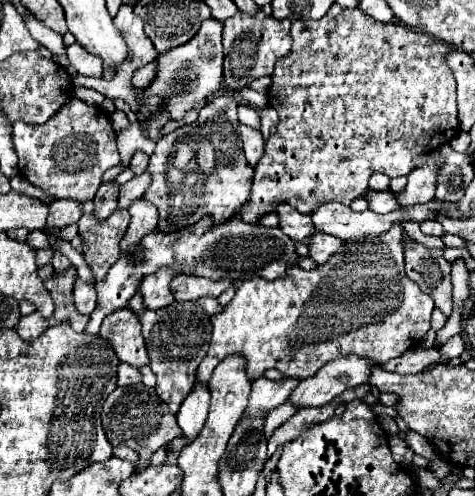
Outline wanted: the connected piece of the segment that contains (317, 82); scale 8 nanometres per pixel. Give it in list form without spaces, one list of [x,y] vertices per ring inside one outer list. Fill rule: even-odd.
[[[333,4],[329,8],[327,16],[321,20],[295,20],[291,26],[291,38],[293,38],[293,48],[291,48],[289,56],[281,58],[275,64],[275,72],[271,76],[273,82],[267,90],[267,104],[271,108],[275,108],[279,114],[277,134],[273,134],[269,138],[269,142],[265,144],[265,154],[255,168],[251,200],[241,206],[241,210],[235,214],[235,218],[249,222],[249,224],[257,224],[263,214],[275,212],[277,204],[289,204],[297,212],[303,212],[303,214],[311,214],[317,206],[327,204],[327,202],[341,202],[341,204],[349,206],[355,198],[365,196],[365,192],[369,190],[367,182],[369,182],[371,174],[381,172],[381,174],[387,174],[389,178],[407,176],[417,166],[417,162],[415,162],[417,156],[429,154],[429,152],[437,150],[441,144],[449,144],[459,134],[457,102],[455,102],[455,76],[453,76],[451,68],[445,64],[445,52],[453,50],[453,48],[449,48],[449,44],[445,44],[429,34],[415,32],[413,28],[395,24],[395,22],[389,22],[389,24],[377,22],[371,16],[363,14],[359,8],[341,8],[339,4]]]

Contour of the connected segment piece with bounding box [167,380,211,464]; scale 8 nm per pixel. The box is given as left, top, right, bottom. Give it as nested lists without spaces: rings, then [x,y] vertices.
[[[195,380],[193,392],[189,392],[189,396],[183,400],[183,404],[177,412],[179,426],[183,428],[183,438],[177,438],[171,442],[171,446],[169,446],[171,452],[167,456],[169,464],[175,464],[181,448],[185,444],[189,444],[197,436],[197,432],[201,432],[201,428],[207,420],[209,400],[211,400],[211,396],[209,396],[209,390],[205,388],[205,384],[197,384],[197,380]]]

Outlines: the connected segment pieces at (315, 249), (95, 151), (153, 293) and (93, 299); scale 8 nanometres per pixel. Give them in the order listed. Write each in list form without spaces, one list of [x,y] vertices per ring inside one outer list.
[[[313,232],[313,240],[309,242],[309,256],[317,264],[325,264],[335,252],[341,252],[343,242],[335,236],[323,234],[323,232]]]
[[[77,98],[63,104],[61,112],[45,124],[37,126],[17,120],[17,124],[13,124],[13,144],[19,156],[17,170],[23,178],[57,198],[73,198],[79,202],[93,200],[103,174],[121,160],[109,114]]]
[[[161,268],[157,274],[147,276],[141,282],[141,298],[147,310],[159,310],[171,302],[175,302],[171,290],[169,290],[169,282],[173,280],[173,276],[177,276],[175,270],[171,268]]]
[[[77,282],[75,288],[73,288],[73,300],[75,300],[75,306],[81,314],[91,314],[93,308],[97,308],[97,294],[95,294],[95,288],[87,282]]]

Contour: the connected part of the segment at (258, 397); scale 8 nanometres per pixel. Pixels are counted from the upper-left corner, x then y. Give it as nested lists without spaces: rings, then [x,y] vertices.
[[[265,376],[257,378],[253,382],[253,388],[251,388],[251,396],[249,396],[249,406],[245,410],[245,414],[261,414],[263,410],[269,412],[273,410],[275,406],[283,404],[287,398],[289,398],[289,392],[293,392],[293,388],[297,388],[297,384],[301,382],[301,378],[285,378],[275,382],[275,380],[269,380]]]

